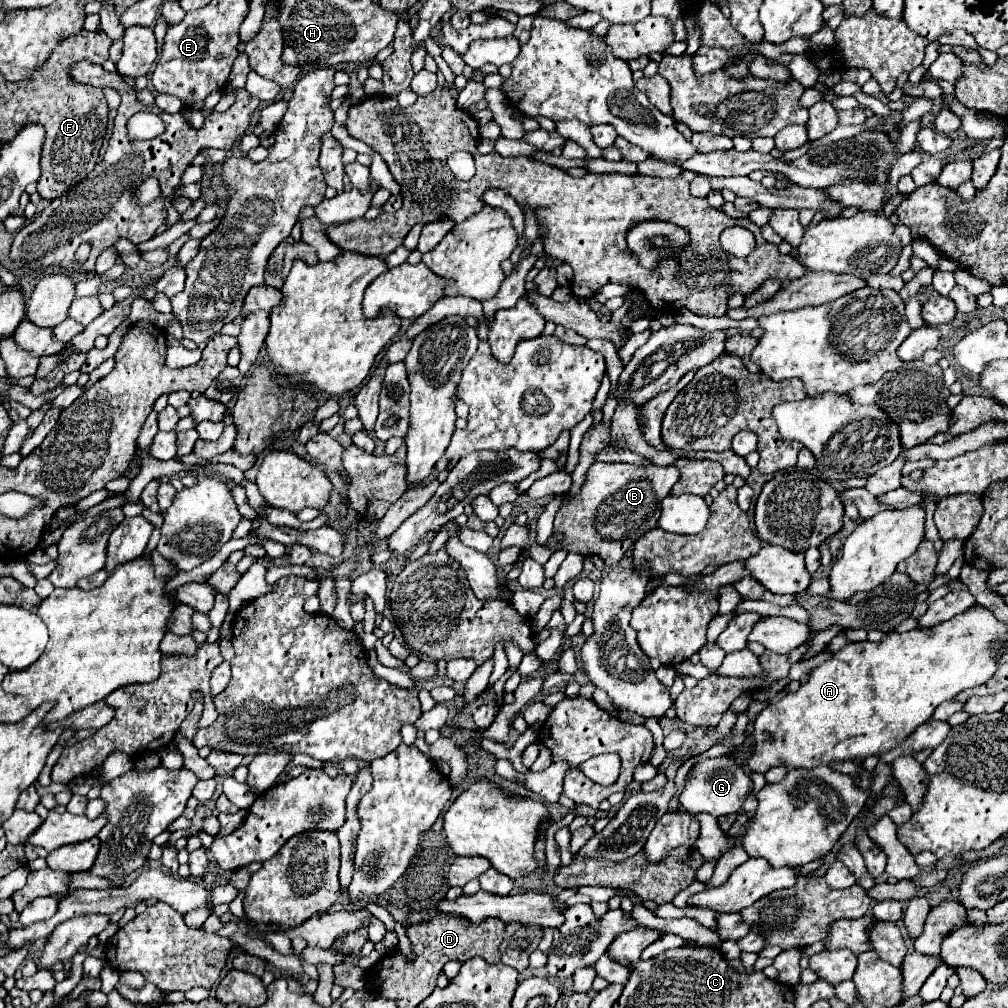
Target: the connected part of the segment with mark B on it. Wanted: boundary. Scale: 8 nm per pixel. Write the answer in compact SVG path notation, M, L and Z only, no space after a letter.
M595 462L587 470L581 494L567 500L555 516L555 530L565 534L561 542L565 552L599 554L607 566L615 566L625 552L657 526L659 504L679 480L675 466L641 464L605 464Z

